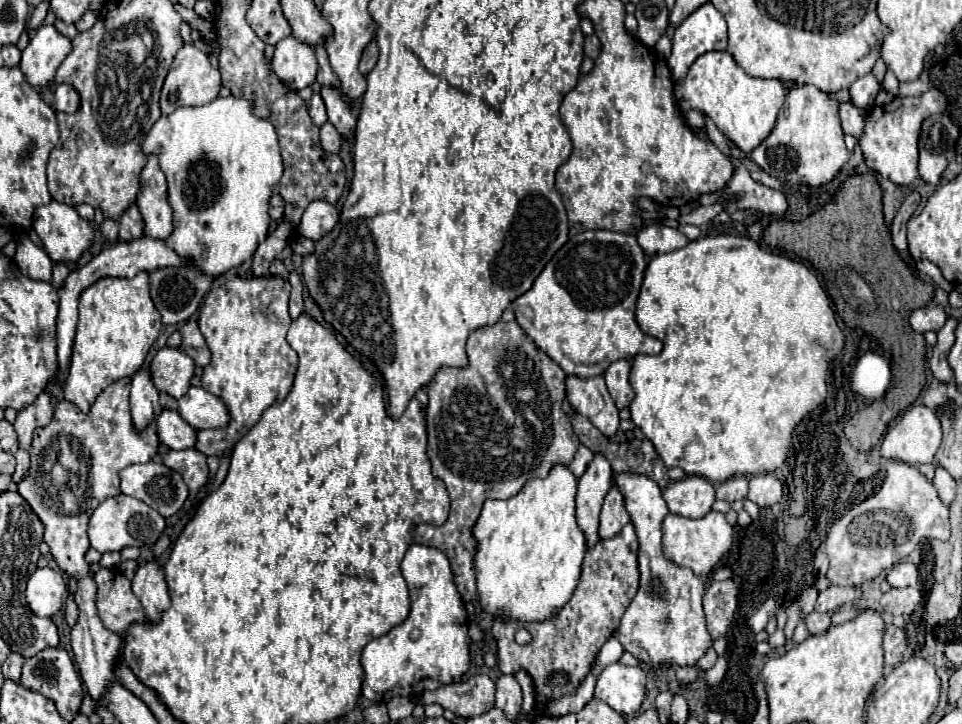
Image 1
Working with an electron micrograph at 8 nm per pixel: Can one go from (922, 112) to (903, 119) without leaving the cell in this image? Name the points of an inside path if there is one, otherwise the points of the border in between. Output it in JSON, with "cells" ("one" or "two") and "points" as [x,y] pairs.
{"cells":"one","points":[[914,118]]}

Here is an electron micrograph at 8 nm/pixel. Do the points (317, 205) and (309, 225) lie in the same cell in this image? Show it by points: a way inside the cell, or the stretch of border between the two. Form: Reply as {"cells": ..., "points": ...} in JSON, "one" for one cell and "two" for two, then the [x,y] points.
{"cells":"one","points":[[311,215]]}

